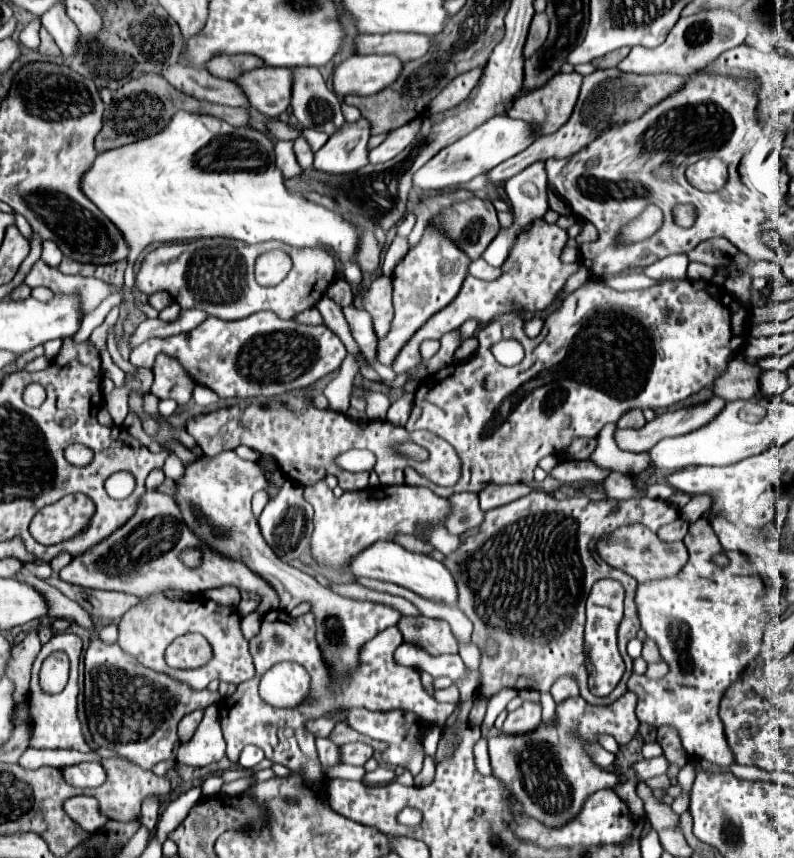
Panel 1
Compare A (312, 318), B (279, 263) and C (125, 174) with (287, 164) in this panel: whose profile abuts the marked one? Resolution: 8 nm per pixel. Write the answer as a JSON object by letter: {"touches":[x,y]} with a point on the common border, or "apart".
{"A":"apart","B":"apart","C":{"touches":[275,161]}}

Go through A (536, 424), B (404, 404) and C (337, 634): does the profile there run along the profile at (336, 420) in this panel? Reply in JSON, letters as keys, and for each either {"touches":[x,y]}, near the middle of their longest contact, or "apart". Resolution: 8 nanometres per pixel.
{"A":{"touches":[453,450]},"B":{"touches":[393,424]},"C":{"touches":[218,452]}}

